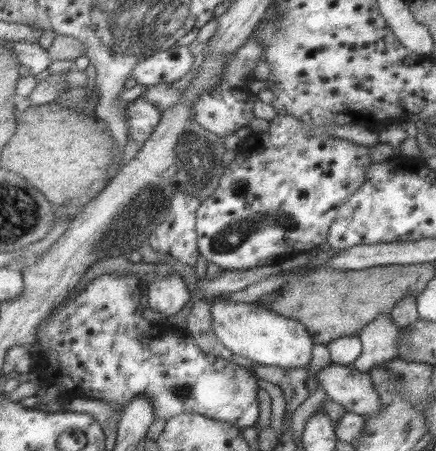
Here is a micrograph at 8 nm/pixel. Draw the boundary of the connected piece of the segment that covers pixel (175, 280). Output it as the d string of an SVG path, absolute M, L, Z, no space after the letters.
M178 274L149 281L145 306L158 311L164 317L174 315L187 301L191 300L185 283Z

